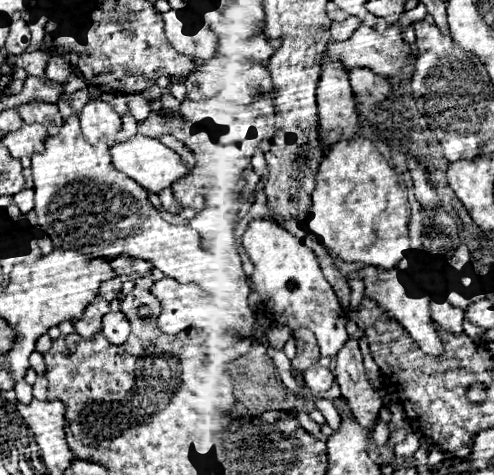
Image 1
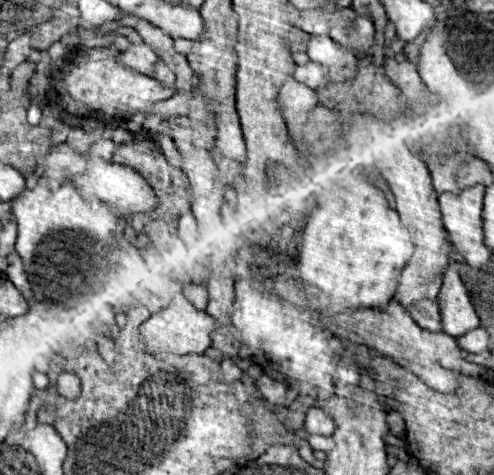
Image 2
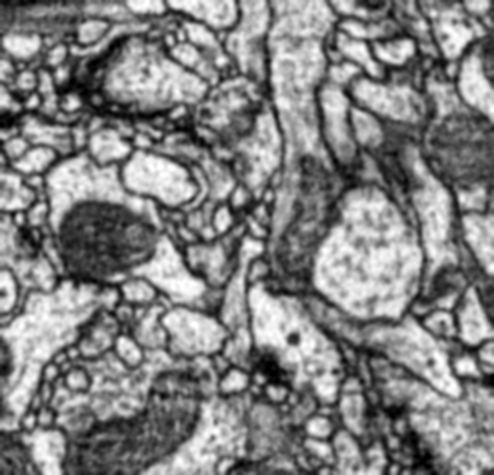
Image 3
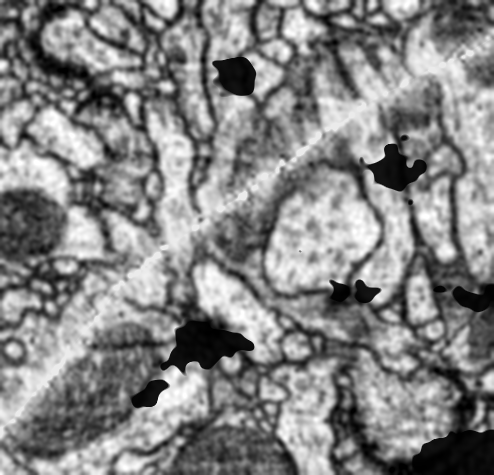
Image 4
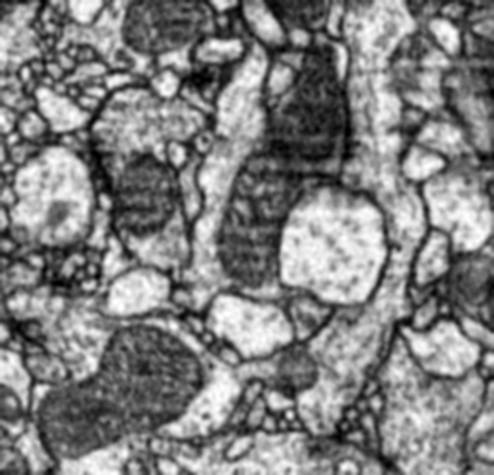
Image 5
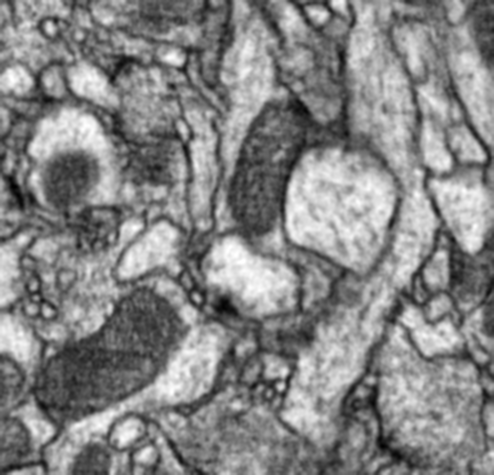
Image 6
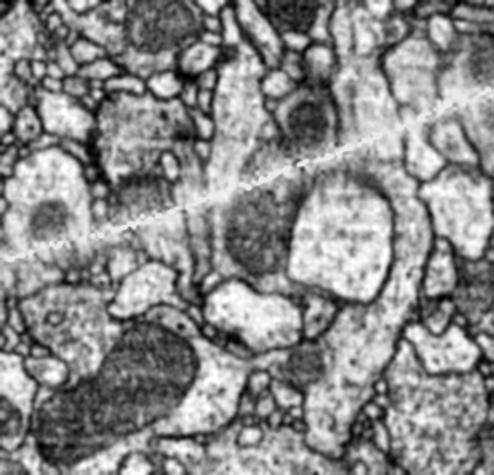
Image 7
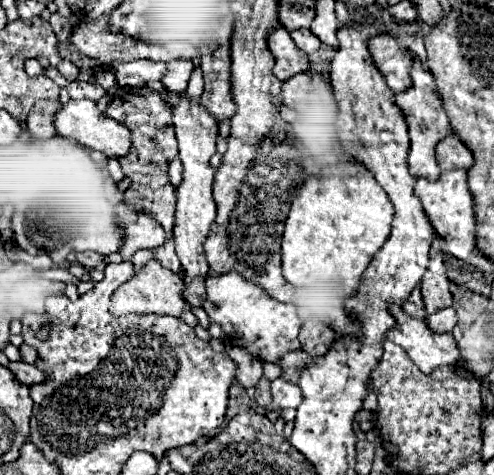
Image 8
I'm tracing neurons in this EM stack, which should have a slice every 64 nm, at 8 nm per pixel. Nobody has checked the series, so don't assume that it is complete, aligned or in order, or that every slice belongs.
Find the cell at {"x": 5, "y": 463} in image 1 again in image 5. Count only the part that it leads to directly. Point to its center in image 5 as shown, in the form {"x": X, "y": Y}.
{"x": 4, "y": 379}

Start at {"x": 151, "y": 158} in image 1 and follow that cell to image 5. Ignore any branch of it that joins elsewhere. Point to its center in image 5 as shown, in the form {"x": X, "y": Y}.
{"x": 67, "y": 117}

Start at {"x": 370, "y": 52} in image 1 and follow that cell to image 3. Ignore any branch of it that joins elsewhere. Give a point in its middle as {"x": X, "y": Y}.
{"x": 398, "y": 102}

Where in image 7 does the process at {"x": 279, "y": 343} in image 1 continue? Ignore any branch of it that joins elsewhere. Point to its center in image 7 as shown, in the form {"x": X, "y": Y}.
{"x": 260, "y": 380}

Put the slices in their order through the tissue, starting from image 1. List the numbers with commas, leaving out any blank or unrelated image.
1, 3, 2, 4, 8, 6, 7, 5

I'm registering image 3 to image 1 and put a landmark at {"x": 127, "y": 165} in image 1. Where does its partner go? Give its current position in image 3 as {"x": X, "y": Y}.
{"x": 143, "y": 189}

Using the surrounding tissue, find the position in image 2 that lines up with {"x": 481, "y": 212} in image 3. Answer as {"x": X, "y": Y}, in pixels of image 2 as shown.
{"x": 459, "y": 191}

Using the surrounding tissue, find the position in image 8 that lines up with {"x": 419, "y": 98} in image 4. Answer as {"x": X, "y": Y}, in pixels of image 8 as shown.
{"x": 429, "y": 101}

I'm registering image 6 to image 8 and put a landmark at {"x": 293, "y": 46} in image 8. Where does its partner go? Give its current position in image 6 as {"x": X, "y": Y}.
{"x": 305, "y": 20}

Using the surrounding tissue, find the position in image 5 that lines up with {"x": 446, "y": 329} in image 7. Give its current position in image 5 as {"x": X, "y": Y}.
{"x": 439, "y": 323}

